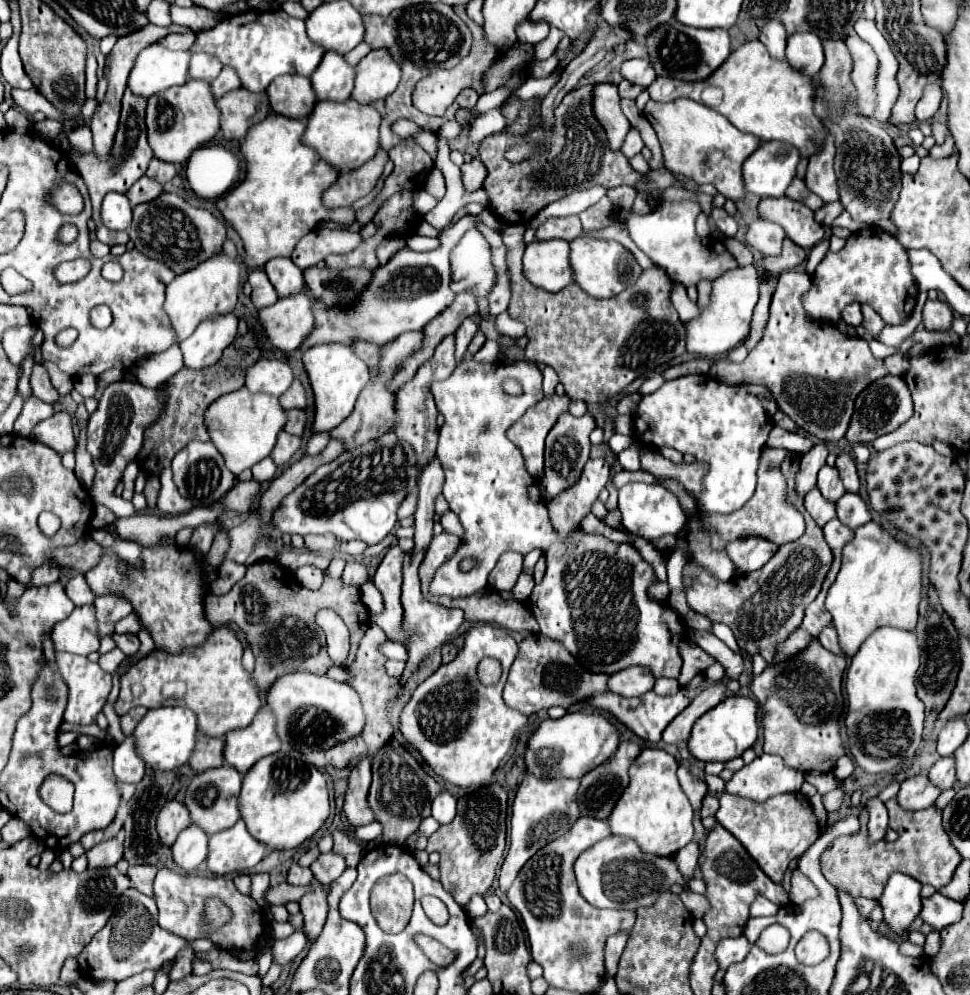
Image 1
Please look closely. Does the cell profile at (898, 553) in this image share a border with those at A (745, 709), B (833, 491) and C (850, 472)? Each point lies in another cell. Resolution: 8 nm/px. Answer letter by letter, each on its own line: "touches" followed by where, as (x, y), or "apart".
A: apart
B: apart
C: apart

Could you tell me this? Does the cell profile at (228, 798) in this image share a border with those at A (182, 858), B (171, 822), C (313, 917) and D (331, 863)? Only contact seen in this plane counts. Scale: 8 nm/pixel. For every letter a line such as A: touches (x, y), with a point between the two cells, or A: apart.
A: touches (201, 828)
B: touches (188, 811)
C: apart
D: apart

